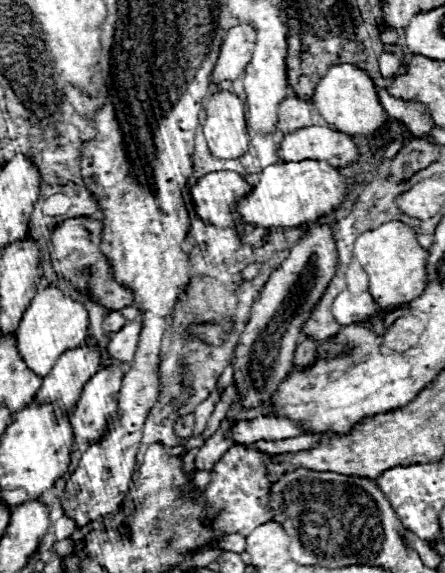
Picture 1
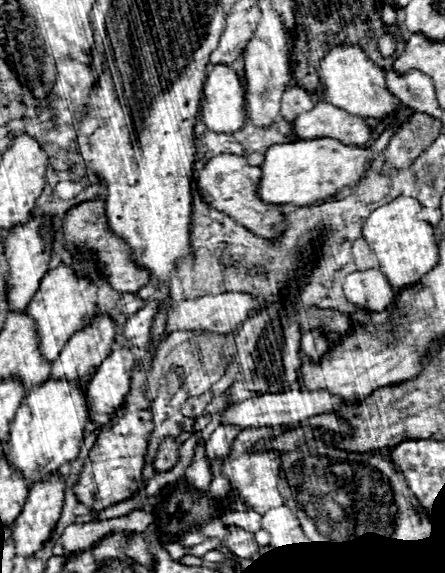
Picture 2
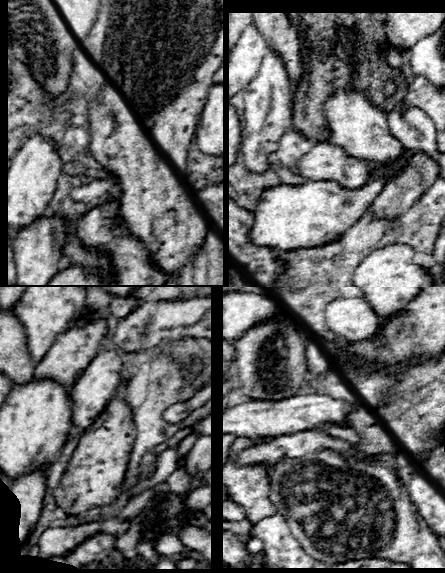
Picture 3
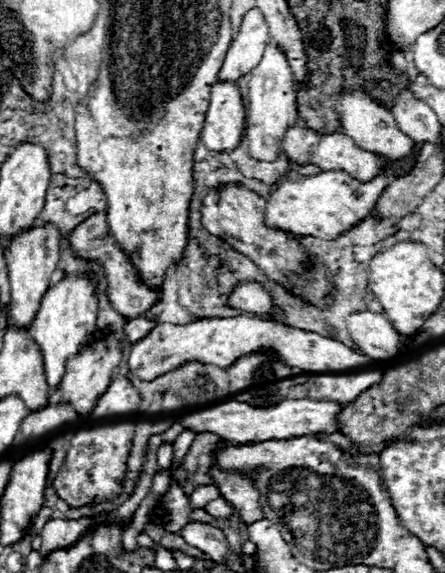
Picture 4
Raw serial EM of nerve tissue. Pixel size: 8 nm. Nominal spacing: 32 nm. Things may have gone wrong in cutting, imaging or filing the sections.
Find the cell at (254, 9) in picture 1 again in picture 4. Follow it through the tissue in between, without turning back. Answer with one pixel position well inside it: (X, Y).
(271, 104)

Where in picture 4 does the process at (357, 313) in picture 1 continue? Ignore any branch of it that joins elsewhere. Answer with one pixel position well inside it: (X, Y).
(378, 339)

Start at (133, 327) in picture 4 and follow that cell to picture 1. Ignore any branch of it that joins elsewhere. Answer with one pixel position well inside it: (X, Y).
(113, 323)

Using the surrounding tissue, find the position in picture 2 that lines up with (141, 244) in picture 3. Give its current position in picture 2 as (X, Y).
(128, 240)

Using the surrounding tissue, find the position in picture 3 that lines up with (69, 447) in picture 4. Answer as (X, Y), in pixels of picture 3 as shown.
(70, 460)

